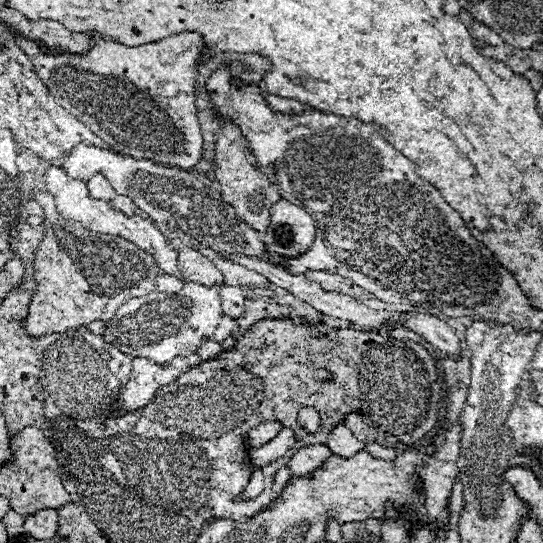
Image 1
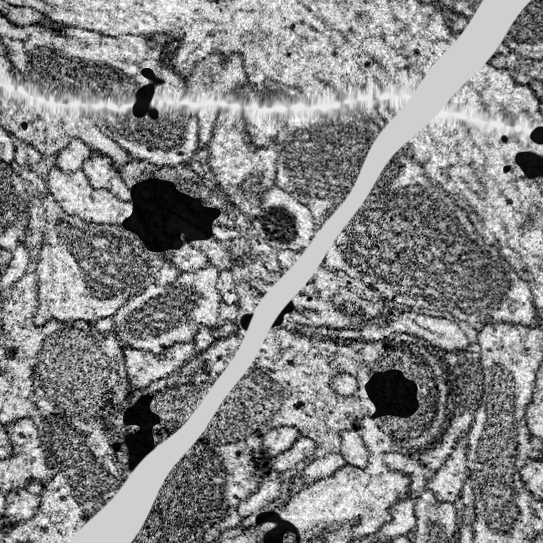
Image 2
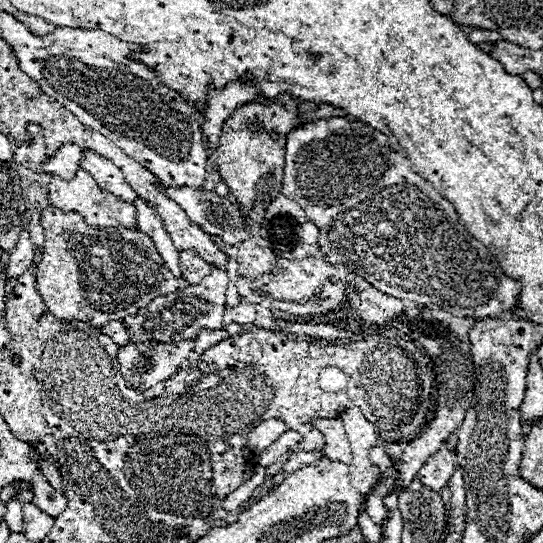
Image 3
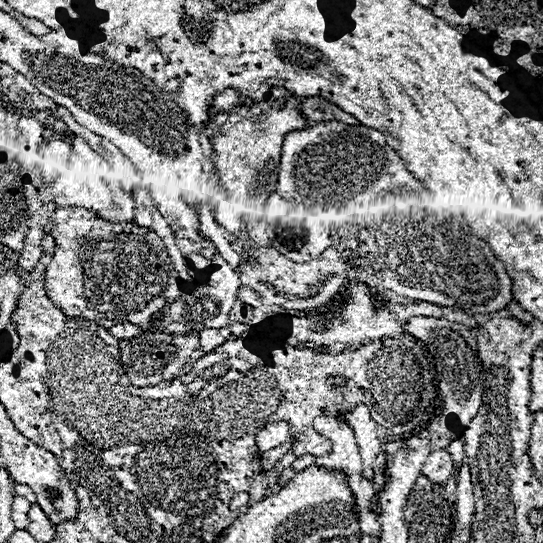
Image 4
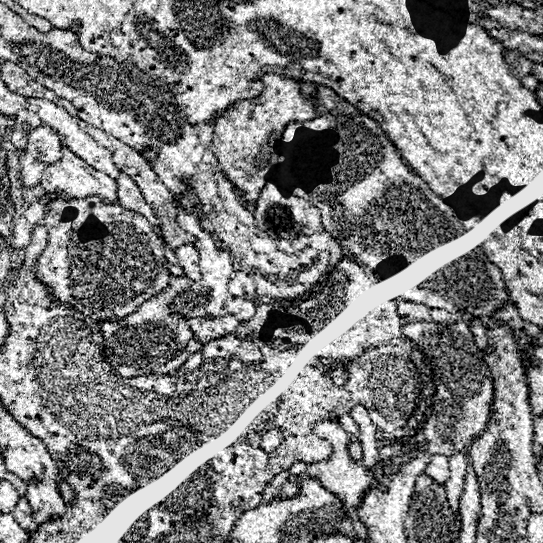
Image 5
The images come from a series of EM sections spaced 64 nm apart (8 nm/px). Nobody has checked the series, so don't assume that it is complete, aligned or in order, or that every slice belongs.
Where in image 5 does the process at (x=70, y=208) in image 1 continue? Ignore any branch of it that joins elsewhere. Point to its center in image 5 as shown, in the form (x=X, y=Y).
(x=71, y=174)

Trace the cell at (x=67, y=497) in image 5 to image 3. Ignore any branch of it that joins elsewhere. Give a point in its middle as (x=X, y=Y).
(x=0, y=456)

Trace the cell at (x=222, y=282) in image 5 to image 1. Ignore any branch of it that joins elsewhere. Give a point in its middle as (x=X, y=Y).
(x=161, y=326)

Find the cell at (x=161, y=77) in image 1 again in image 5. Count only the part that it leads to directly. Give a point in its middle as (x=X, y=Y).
(x=119, y=99)

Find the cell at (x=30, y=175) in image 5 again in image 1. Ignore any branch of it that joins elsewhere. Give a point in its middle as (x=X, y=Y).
(x=169, y=196)

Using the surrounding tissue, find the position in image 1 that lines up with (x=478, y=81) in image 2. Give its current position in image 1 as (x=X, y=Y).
(x=472, y=71)

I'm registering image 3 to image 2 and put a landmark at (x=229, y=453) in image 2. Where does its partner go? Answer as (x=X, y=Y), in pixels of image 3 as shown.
(x=217, y=447)

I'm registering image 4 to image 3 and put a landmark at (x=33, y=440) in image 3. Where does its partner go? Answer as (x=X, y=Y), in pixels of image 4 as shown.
(x=38, y=441)

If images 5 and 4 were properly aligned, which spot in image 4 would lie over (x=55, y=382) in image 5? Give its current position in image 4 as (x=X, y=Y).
(x=69, y=395)

